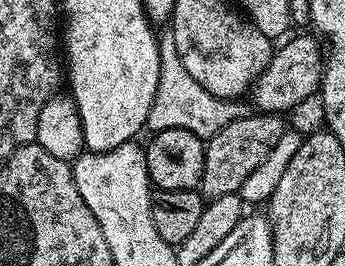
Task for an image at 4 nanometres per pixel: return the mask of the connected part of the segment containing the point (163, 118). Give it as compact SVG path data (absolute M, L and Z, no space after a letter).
M170 33L160 35L160 72L158 73L157 89L150 105L148 122L149 132L155 133L166 129L186 129L205 141L218 133L222 126L220 119L221 100L216 99L190 73L186 73L186 65L178 57L178 49L174 45L174 37Z

